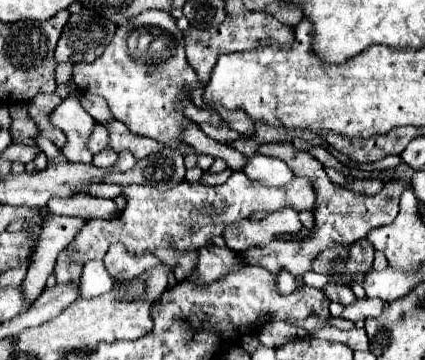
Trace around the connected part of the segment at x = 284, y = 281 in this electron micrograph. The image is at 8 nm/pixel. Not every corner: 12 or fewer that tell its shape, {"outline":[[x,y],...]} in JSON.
{"outline":[[278,275],[278,293],[294,293],[302,287],[294,275]]}

